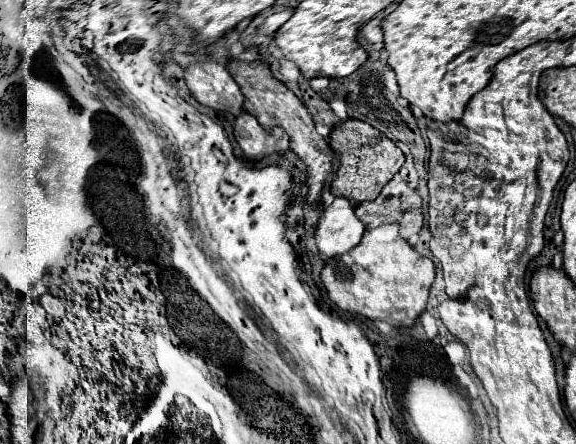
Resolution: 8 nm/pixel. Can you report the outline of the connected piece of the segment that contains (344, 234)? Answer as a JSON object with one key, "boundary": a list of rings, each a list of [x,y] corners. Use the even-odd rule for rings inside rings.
{"boundary":[[[334,197],[332,205],[324,207],[314,239],[324,257],[334,257],[350,251],[364,235],[362,221],[354,215],[354,207],[346,197]]]}

